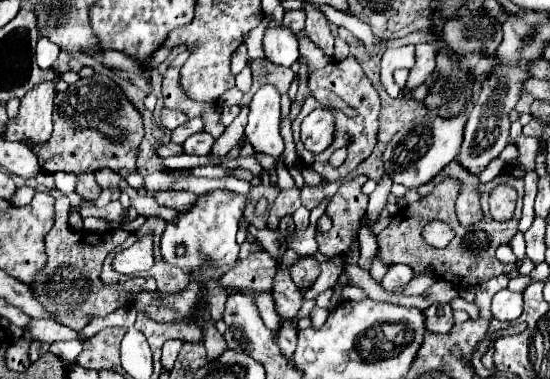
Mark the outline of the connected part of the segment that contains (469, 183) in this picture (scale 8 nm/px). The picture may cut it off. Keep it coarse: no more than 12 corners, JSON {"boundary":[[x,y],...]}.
{"boundary":[[457,160],[428,184],[417,188],[422,197],[445,177],[462,181],[456,214],[462,226],[483,218],[479,179]]}

